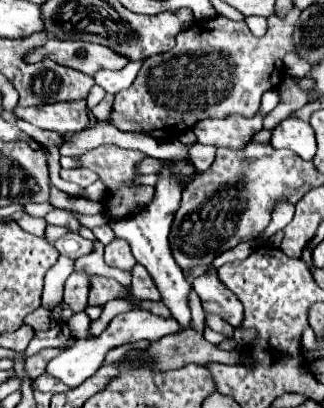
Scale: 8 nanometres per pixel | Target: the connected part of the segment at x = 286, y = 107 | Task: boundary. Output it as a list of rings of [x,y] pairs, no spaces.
[[[287,81],[285,85],[279,87],[279,93],[283,95],[283,101],[265,117],[263,127],[265,129],[273,129],[277,123],[281,123],[285,117],[289,117],[295,109],[299,109],[301,105],[305,105],[307,95],[305,91],[301,91],[297,85],[293,85],[291,81]]]

